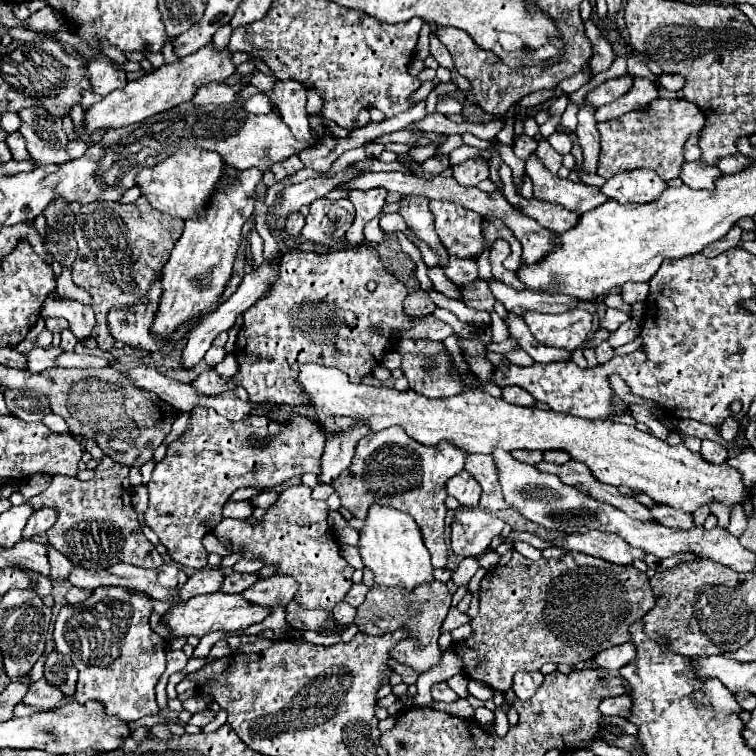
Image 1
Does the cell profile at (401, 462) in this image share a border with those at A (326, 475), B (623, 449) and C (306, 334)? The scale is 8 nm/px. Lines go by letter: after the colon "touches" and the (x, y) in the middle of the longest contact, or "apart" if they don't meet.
A: touches (351, 459)
B: touches (418, 441)
C: apart

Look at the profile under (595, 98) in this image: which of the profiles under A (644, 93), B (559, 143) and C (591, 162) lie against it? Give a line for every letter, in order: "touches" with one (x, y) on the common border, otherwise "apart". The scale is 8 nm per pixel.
A: touches (620, 97)
B: apart
C: touches (591, 103)

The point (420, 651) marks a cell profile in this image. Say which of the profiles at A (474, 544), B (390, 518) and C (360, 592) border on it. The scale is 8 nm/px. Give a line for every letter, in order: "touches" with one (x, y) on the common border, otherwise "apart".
A: apart
B: touches (403, 588)
C: touches (365, 597)

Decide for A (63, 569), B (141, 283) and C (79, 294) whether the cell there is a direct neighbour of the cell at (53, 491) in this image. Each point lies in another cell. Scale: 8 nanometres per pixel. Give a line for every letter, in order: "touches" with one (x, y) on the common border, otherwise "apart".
A: touches (62, 554)
B: apart
C: apart

